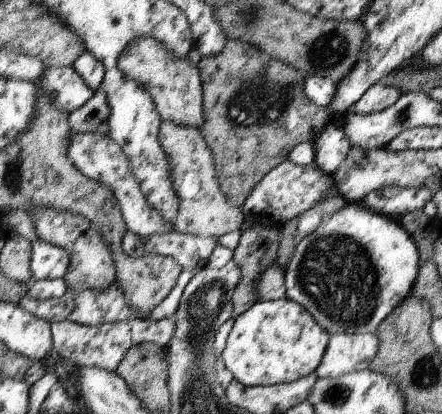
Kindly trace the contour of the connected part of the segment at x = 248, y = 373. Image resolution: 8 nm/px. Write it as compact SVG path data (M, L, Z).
M287 297L279 300L258 300L242 316L235 318L227 340L219 350L220 364L245 386L272 386L298 381L316 371L326 351L330 334L299 302Z

